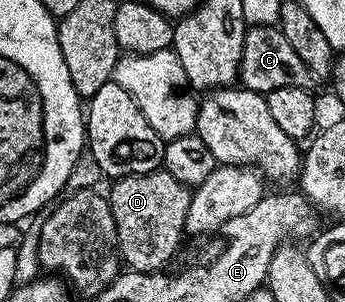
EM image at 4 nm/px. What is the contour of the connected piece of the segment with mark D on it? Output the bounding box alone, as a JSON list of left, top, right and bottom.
[109,167,192,273]

